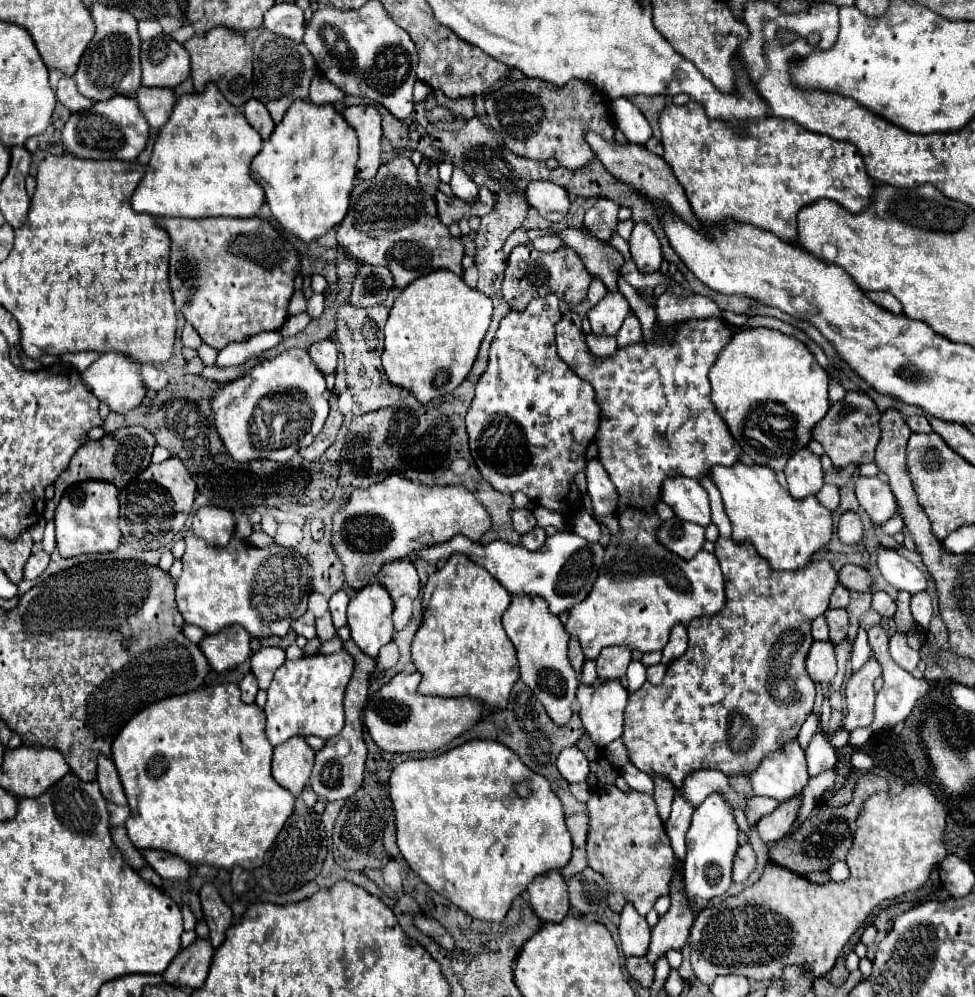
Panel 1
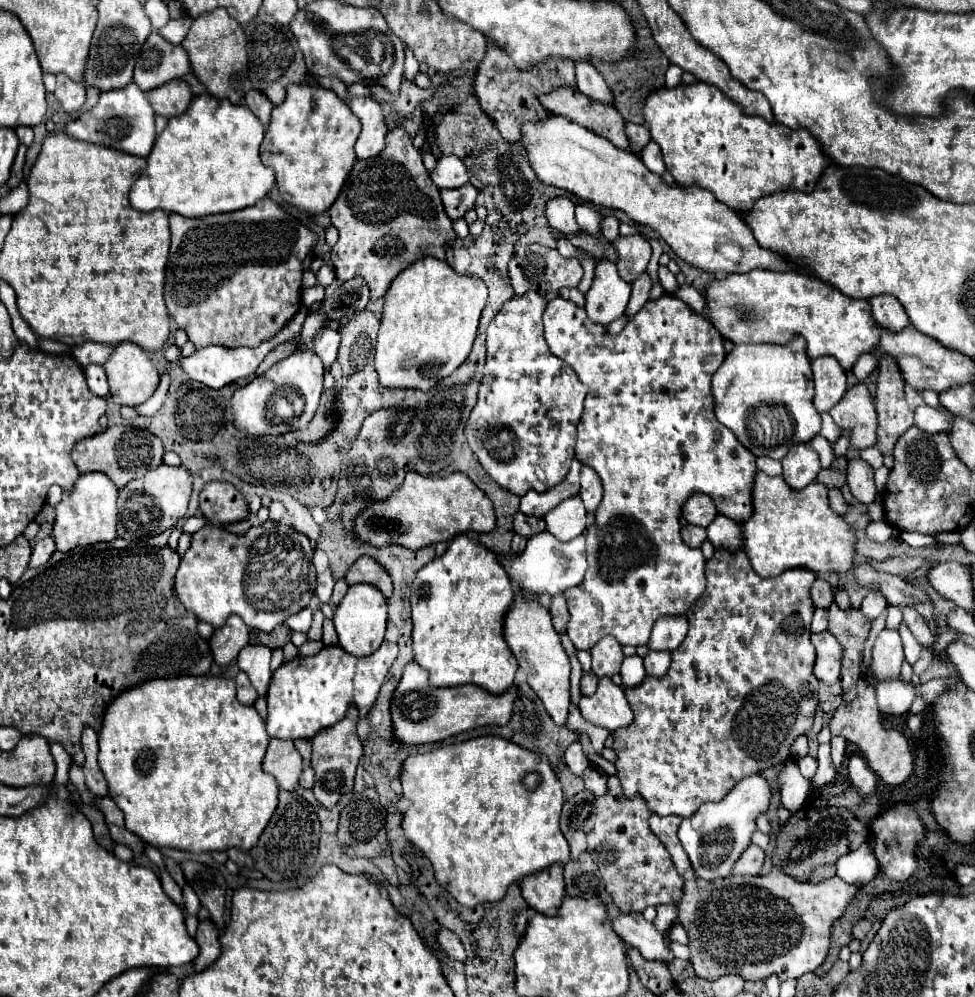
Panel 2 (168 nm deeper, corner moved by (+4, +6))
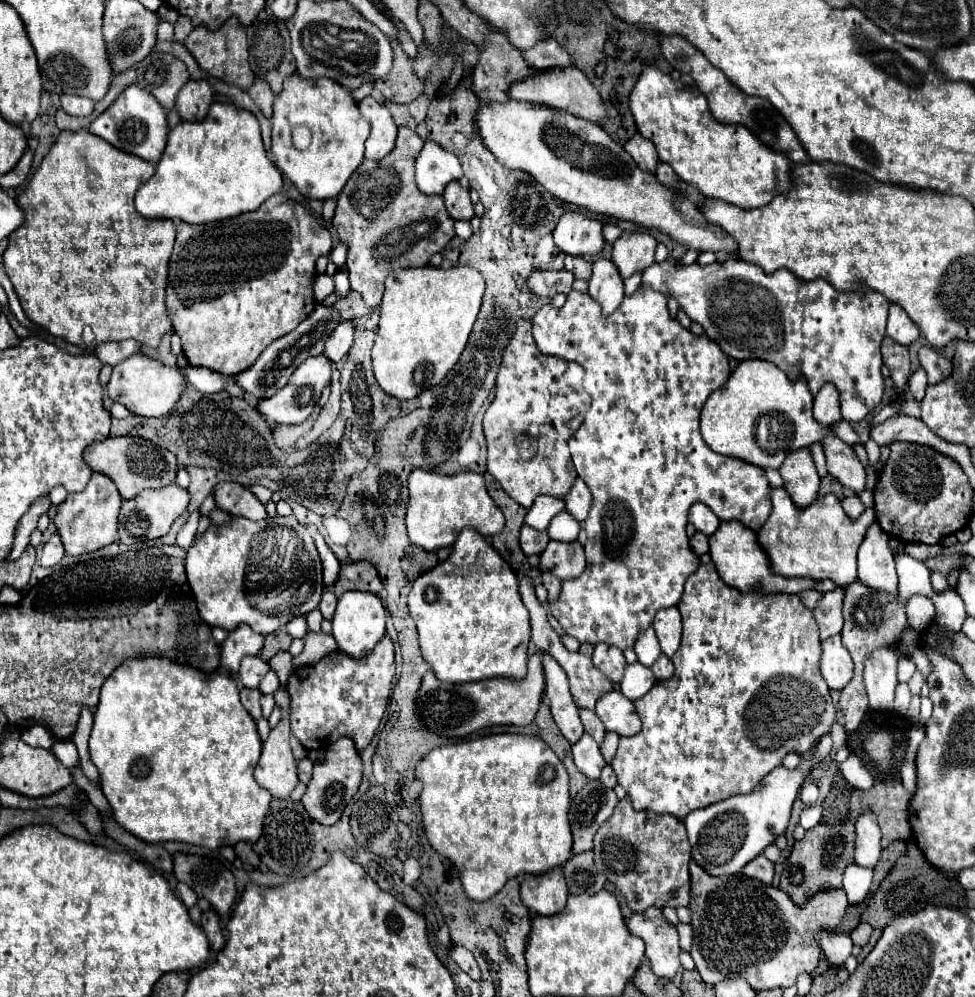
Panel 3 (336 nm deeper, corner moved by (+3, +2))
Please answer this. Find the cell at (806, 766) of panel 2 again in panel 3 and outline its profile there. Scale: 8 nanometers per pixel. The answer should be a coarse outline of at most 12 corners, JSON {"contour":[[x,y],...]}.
{"contour":[[811,780],[803,782],[801,800],[813,804],[819,796],[817,784]]}

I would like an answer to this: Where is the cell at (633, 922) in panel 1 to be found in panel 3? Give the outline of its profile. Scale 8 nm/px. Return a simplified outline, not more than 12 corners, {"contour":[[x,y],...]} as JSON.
{"contour":[[659,908],[633,914],[627,928],[645,942],[653,974],[681,966],[675,926]]}

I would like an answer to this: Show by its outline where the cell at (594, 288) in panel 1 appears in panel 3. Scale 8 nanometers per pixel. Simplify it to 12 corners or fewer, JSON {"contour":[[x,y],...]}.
{"contour":[[567,254],[565,270],[591,280],[591,260]]}

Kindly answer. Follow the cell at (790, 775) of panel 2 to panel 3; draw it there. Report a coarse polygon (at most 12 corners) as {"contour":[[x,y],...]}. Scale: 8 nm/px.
{"contour":[[805,806],[799,824],[805,830],[821,820],[821,806]]}

